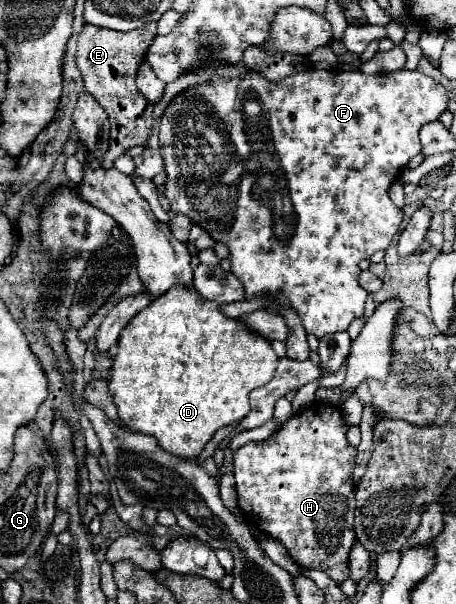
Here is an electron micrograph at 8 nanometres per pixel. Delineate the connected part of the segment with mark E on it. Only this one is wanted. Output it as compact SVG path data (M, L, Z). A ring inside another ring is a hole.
M156 23L134 31L112 31L94 25L84 25L78 37L76 65L84 79L84 91L90 93L108 113L110 119L110 149L102 161L104 169L114 167L114 159L124 155L134 145L144 145L152 135L152 103L136 89L136 71L144 61L148 47L156 37Z

